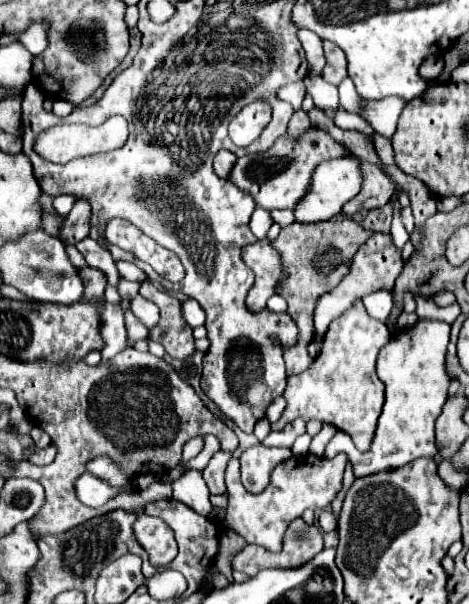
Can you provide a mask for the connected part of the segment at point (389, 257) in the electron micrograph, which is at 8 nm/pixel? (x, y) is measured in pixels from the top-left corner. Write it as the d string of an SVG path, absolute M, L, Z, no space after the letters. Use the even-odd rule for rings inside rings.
M374 233L374 235L358 249L358 253L354 255L350 273L344 277L344 281L317 300L314 311L315 337L324 335L330 323L332 323L336 317L340 317L340 315L352 305L354 299L364 297L364 295L368 295L368 293L374 293L374 291L378 291L378 289L388 289L388 291L392 291L394 281L396 281L396 277L400 275L402 267L404 267L402 251L394 245L392 235L388 235L388 233Z

